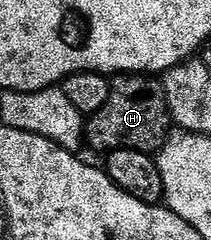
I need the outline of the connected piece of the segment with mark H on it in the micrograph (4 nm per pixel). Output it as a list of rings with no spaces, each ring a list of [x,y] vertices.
[[[122,74],[113,77],[111,83],[110,100],[106,100],[106,104],[102,104],[102,108],[87,119],[87,141],[96,146],[105,142],[109,151],[140,150],[144,154],[159,151],[170,133],[163,85],[155,77],[143,74]]]

